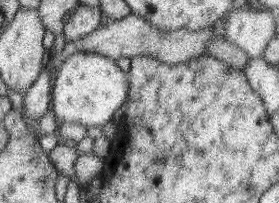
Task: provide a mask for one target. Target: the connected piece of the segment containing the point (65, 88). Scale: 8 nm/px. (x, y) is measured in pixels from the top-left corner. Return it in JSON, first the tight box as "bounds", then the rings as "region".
{"bounds":[50,52,129,127],"region":[[[95,52],[64,54],[52,86],[50,107],[58,123],[78,124],[85,127],[104,126],[117,120],[120,107],[129,93],[128,74],[121,71],[115,60]]]}

